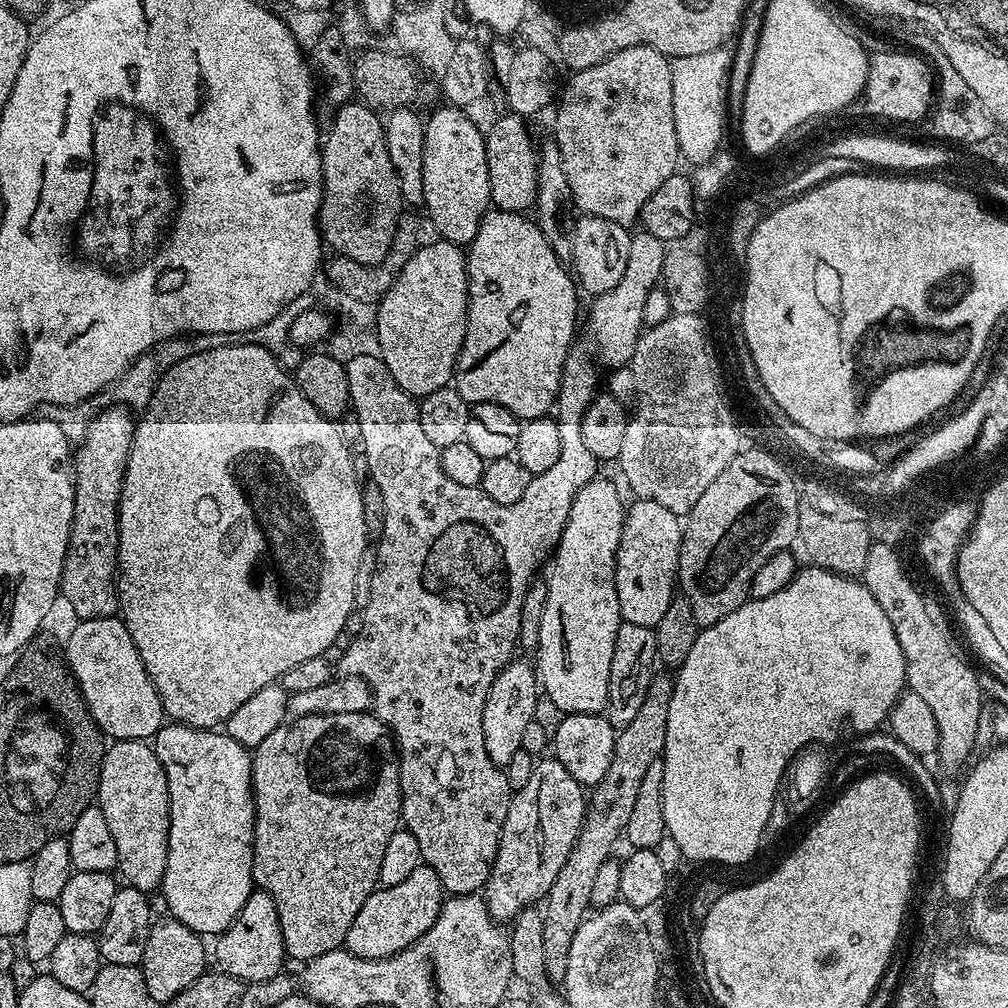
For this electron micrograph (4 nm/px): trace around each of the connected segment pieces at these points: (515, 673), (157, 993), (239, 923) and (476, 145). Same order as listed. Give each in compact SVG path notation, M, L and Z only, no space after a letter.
M519 658L508 661L492 683L490 694L486 698L486 706L482 710L482 738L486 742L486 754L498 766L506 766L522 748L522 736L526 731L526 724L537 715L538 673L531 663Z
M167 918L158 919L151 925L149 937L146 938L145 954L142 961L142 971L149 1001L167 1005L169 1000L174 999L186 986L190 986L199 976L204 975L204 944L200 933L190 930L181 920Z
M254 890L250 898L246 898L246 906L242 906L229 928L219 933L216 942L216 960L220 963L217 965L229 976L249 984L262 984L281 975L283 968L280 967L286 961L286 953L278 906L274 906L274 898L270 898L270 894Z
M445 106L424 125L422 158L423 207L443 239L451 244L471 245L478 234L480 221L490 208L490 178L486 166L485 133L467 116L463 107Z

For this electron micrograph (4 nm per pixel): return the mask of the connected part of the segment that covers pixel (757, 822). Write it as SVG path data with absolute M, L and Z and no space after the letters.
M815 566L801 567L792 581L778 594L761 600L749 599L738 610L726 614L716 624L697 631L696 641L690 654L678 668L674 676L675 688L669 704L669 721L666 725L666 740L662 759L664 762L664 826L667 835L678 842L682 854L689 861L709 860L712 864L734 864L741 866L745 857L753 857L761 851L760 839L765 839L764 816L767 815L766 802L769 800L774 782L779 777L780 767L785 762L797 759L807 744L832 744L840 732L867 734L877 731L892 713L892 707L900 699L906 688L904 655L902 646L886 618L886 610L870 594L870 590L856 578L839 576Z

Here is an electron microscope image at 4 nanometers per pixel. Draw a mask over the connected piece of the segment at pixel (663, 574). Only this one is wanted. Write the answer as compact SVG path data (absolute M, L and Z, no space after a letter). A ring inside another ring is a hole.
M639 498L627 505L624 533L616 551L616 589L623 623L655 629L666 614L678 588L676 567L683 538L681 517L666 510L666 506Z

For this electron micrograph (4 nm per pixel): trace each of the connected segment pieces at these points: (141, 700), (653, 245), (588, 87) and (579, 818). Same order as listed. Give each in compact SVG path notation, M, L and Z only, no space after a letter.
M107 616L80 620L77 625L68 640L66 663L76 677L96 725L113 741L151 741L165 723L164 707L123 619Z
M643 230L632 236L630 258L626 264L626 274L622 282L606 294L595 297L588 312L588 328L596 339L596 352L609 364L609 369L623 368L631 361L636 344L645 331L644 311L646 298L650 298L652 289L661 283L663 277L665 241L654 238L654 234Z
M630 46L626 50L618 50L610 58L606 58L601 64L595 64L589 68L583 68L569 79L564 94L558 100L560 109L556 112L556 136L554 143L560 148L560 157L566 170L566 178L570 182L573 205L581 213L606 218L610 222L618 222L625 226L635 225L640 219L640 211L646 206L650 194L666 182L666 178L677 175L676 163L681 163L680 147L678 146L678 134L674 128L674 98L672 97L672 65L669 57L663 56L658 50L650 46Z
M546 759L534 764L530 782L513 795L502 826L496 861L482 889L482 899L497 922L512 922L523 908L531 908L547 897L583 828L585 789L562 762Z

